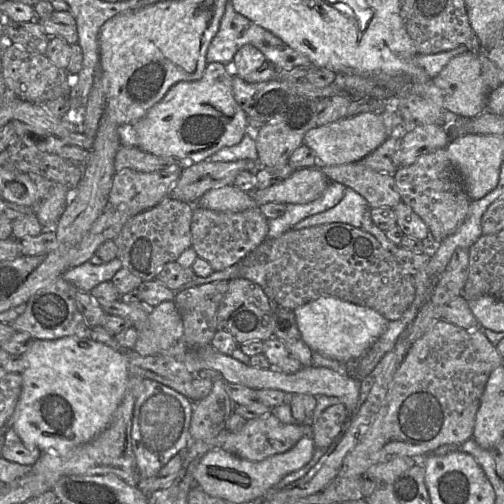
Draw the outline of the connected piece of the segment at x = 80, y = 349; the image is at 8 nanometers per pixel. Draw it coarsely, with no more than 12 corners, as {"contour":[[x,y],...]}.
{"contour":[[35,340],[12,428],[63,456],[107,427],[123,351]]}

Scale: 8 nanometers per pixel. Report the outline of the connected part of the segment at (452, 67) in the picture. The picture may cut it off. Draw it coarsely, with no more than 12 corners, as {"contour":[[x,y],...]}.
{"contour":[[478,52],[454,57],[432,80],[445,111],[487,111]]}

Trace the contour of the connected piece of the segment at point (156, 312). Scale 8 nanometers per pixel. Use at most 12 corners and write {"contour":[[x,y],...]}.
{"contour":[[174,301],[149,308],[133,348],[161,355],[183,338]]}

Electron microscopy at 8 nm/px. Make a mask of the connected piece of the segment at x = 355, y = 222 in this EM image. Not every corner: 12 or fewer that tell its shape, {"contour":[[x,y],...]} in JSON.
{"contour":[[346,187],[336,206],[301,220],[299,230],[328,223],[361,228],[370,206]]}

